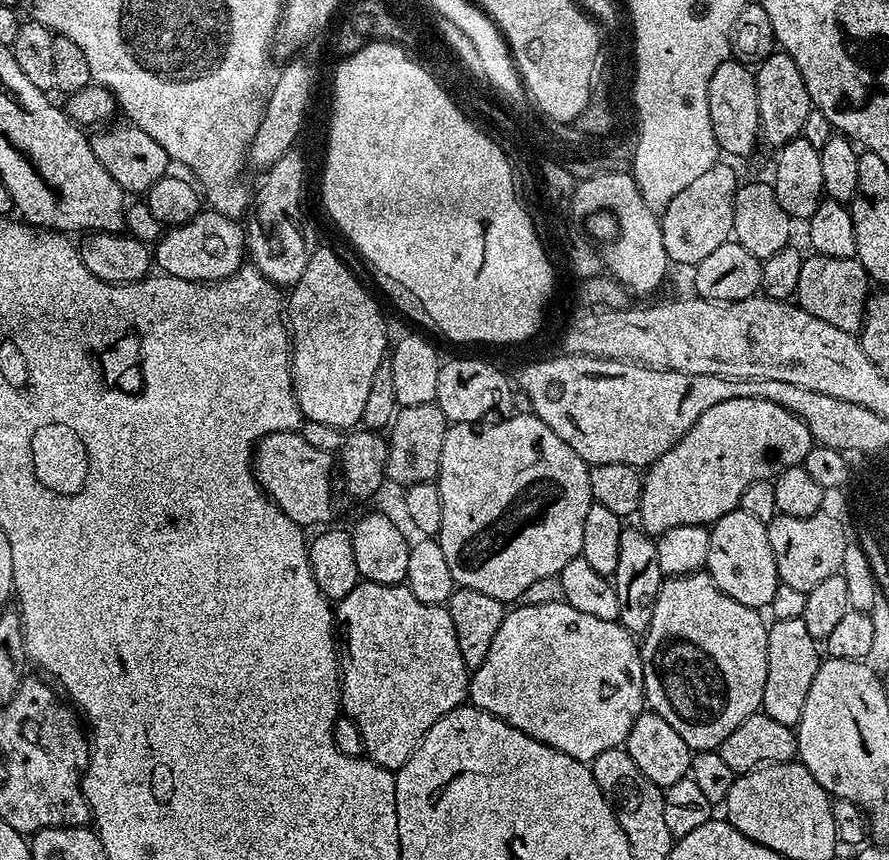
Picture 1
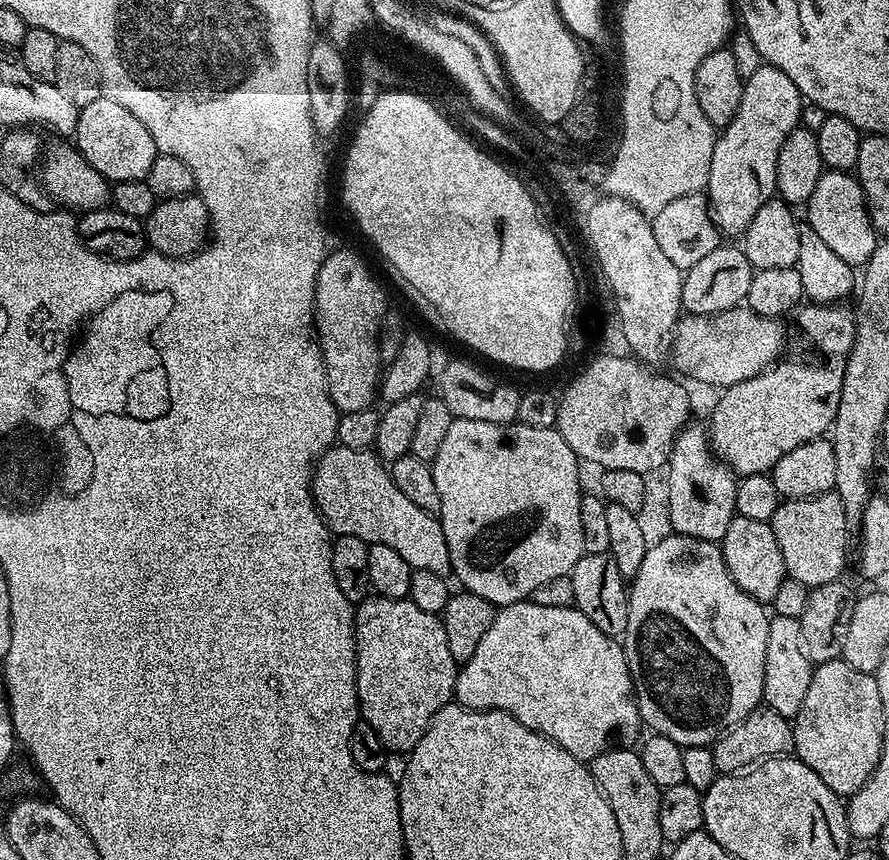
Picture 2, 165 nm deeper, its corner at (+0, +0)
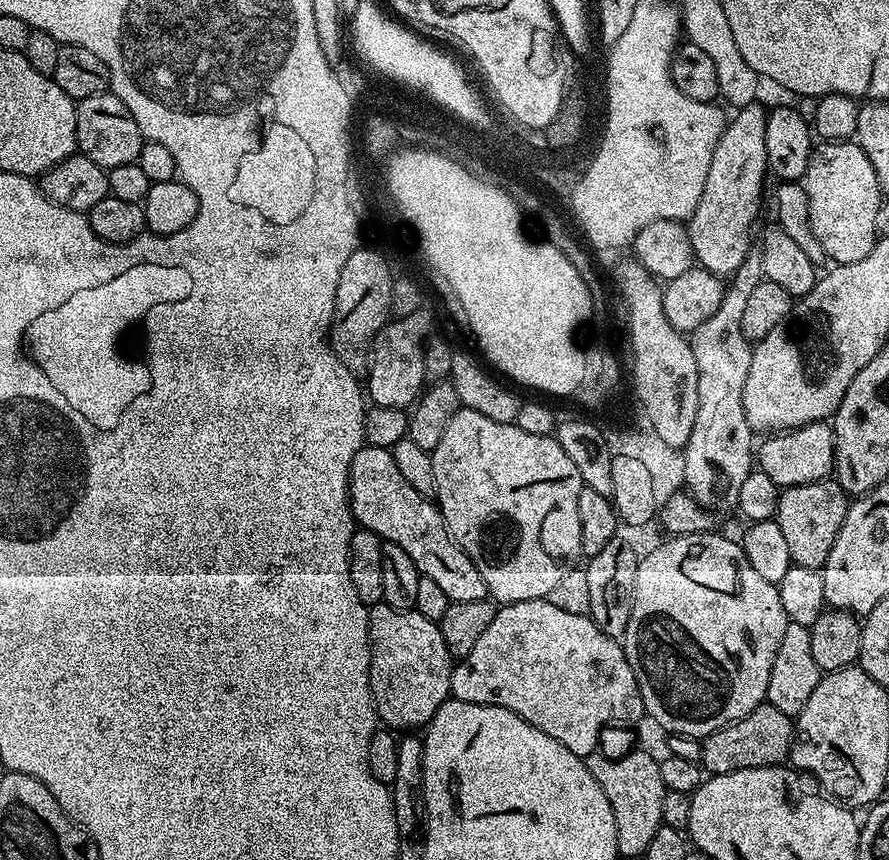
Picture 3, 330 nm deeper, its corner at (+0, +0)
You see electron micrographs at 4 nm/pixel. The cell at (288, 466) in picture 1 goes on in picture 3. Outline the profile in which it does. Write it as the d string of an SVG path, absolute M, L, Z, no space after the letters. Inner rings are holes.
M365 446L358 450L358 454L354 454L348 475L348 500L352 503L352 516L357 525L378 534L381 540L389 544L402 546L402 550L410 554L420 575L434 578L434 583L445 592L449 602L478 602L488 596L488 587L482 574L478 574L474 562L470 562L467 554L452 539L439 507L429 497L418 494L418 490L414 490L414 486L410 486L406 478L402 478L389 449Z

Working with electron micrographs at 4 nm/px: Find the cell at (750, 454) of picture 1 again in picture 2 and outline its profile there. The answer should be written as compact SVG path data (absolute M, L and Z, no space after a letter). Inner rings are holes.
M805 303L795 313L800 332L824 355L821 364L812 360L781 359L762 374L723 389L712 412L712 451L737 477L771 473L772 467L794 446L819 440L831 429L842 398L842 378L852 342L856 337L856 313L843 303Z

